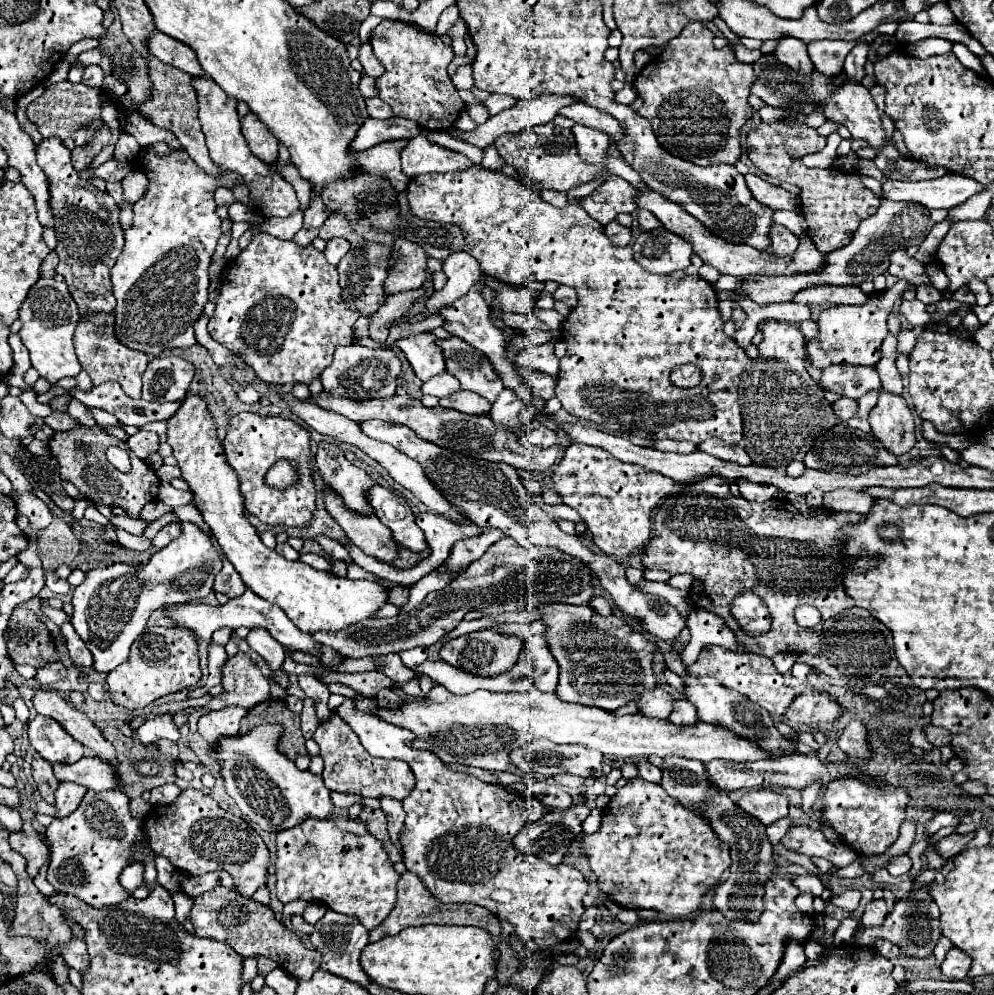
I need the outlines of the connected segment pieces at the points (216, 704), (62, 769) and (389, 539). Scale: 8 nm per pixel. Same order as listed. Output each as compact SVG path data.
M238 653L234 659L228 659L222 669L222 685L224 693L216 695L206 709L222 709L222 707L244 707L250 709L268 699L270 685L268 677L244 655Z
M82 757L74 765L54 763L52 769L58 781L74 781L92 791L106 791L116 787L116 777L112 767L98 757Z
M326 489L324 493L328 513L338 521L338 525L356 547L360 547L366 555L386 563L394 563L394 559L398 559L398 543L376 515L358 515L346 509L344 501L334 491Z

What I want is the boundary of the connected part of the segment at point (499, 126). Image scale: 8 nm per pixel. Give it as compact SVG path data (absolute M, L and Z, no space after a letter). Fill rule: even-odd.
M540 95L538 99L518 99L514 107L492 115L486 123L478 125L474 131L462 133L462 139L486 149L504 133L518 133L522 129L542 125L554 119L562 107L576 103L580 99L560 99L560 95Z

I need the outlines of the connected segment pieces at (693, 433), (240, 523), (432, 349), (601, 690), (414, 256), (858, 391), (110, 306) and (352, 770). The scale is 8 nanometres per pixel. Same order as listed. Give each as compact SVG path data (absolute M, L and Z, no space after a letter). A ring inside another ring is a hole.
M470 165L466 171L452 171L452 173L426 173L426 175L418 175L414 179L410 179L408 185L408 201L410 201L410 209L416 217L424 219L424 221L436 221L436 223L458 223L464 231L466 231L466 247L464 251L468 251L470 255L474 255L480 261L480 269L482 273L504 281L508 285L520 287L520 285L528 285L532 281L556 281L560 285L570 285L572 289L576 289L578 293L578 305L572 309L572 313L564 319L560 333L562 339L566 341L566 355L560 359L560 375L556 381L556 397L560 399L562 407L576 415L578 419L584 421L592 421L596 425L600 425L602 429L606 429L608 433L616 433L622 437L644 437L644 439L676 439L676 441L692 441L692 443L702 443L708 437L720 437L722 441L736 445L742 439L742 417L740 417L740 407L738 407L738 381L742 371L746 369L746 365L750 363L750 357L746 355L746 351L724 333L724 321L722 315L718 311L718 301L692 301L692 299L680 299L678 297L678 287L672 285L672 277L670 275L652 275L648 271L644 271L632 257L632 247L616 247L612 245L606 235L604 235L604 227L602 223L598 223L596 219L592 219L580 205L566 205L566 207L554 207L546 201L542 201L538 197L538 193L534 193L532 189L524 187L522 183L518 183L516 179L504 175L502 171L492 171L486 169L482 165ZM684 363L692 363L696 367L700 367L702 371L702 381L700 385L696 385L694 389L678 389L672 381L670 381L670 373L684 365Z
M188 393L182 407L168 421L166 441L172 445L172 455L178 459L182 479L190 485L194 501L204 521L210 525L218 543L222 545L228 561L240 573L248 589L262 599L278 605L292 623L314 635L318 631L342 631L362 619L372 619L388 603L388 589L378 581L338 577L328 571L316 571L302 561L288 561L274 549L268 549L256 529L244 517L244 503L238 487L238 477L226 463L224 449L216 439L216 425L212 415L206 411L202 397Z
M430 331L402 337L396 341L396 345L404 351L414 373L424 381L446 369L442 349L436 345L434 335Z
M538 605L540 619L546 625L544 639L560 665L562 679L556 687L560 699L568 703L594 705L616 711L624 703L636 701L642 691L656 687L652 657L658 651L656 641L646 639L618 615L600 615L588 605Z
M402 237L394 241L394 259L384 283L386 293L400 293L422 287L426 281L426 265L428 255L420 245Z
M830 365L822 371L820 385L836 395L846 395L852 399L862 397L868 391L880 391L880 379L874 367L854 367L854 365Z
M42 139L36 147L36 155L50 187L50 207L58 239L54 251L60 257L56 273L64 277L74 301L80 307L80 315L86 311L114 311L116 299L110 287L110 267L114 267L124 249L120 207L108 191L100 191L90 181L80 179L78 171L72 167L70 149L62 143L62 139Z
M336 711L330 715L330 719L326 719L326 723L320 723L312 739L320 747L320 755L326 765L322 779L330 791L356 793L356 795L374 797L374 799L378 799L378 795L390 795L396 801L402 801L412 793L416 781L408 763L398 759L386 761L386 759L370 757L368 751L360 745L358 735L350 729L348 723L344 723L344 719Z

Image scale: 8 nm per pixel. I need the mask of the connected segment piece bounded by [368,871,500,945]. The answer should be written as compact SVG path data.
M406 871L400 875L398 879L398 899L396 899L396 905L394 909L390 911L390 915L370 931L370 943L374 943L376 939L382 939L386 935L396 935L400 933L402 929L406 927L412 927L412 925L426 925L426 923L434 923L434 925L476 925L476 927L482 927L486 931L490 931L490 935L494 937L496 945L498 945L498 935L500 935L500 923L498 923L498 917L490 911L486 911L484 907L478 907L478 905L470 905L470 903L442 903L440 899L434 899L434 895L430 895L426 891L426 887L422 885L422 879L418 879L418 875L414 875L412 871Z

